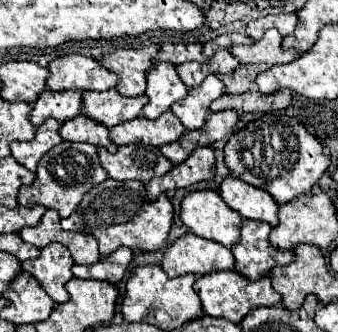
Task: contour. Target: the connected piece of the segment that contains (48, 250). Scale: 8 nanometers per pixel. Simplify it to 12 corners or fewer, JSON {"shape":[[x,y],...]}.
{"shape":[[59,242],[45,246],[23,270],[57,302],[69,300],[71,252]]}

